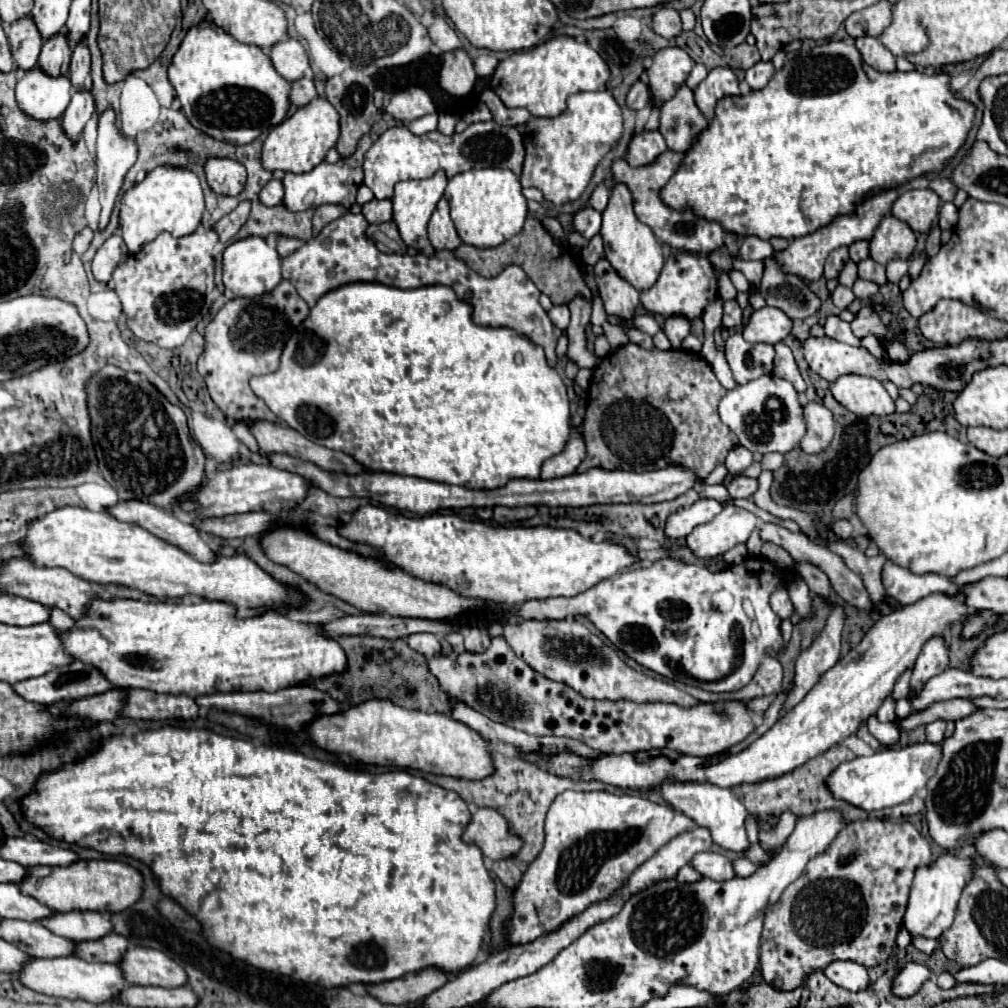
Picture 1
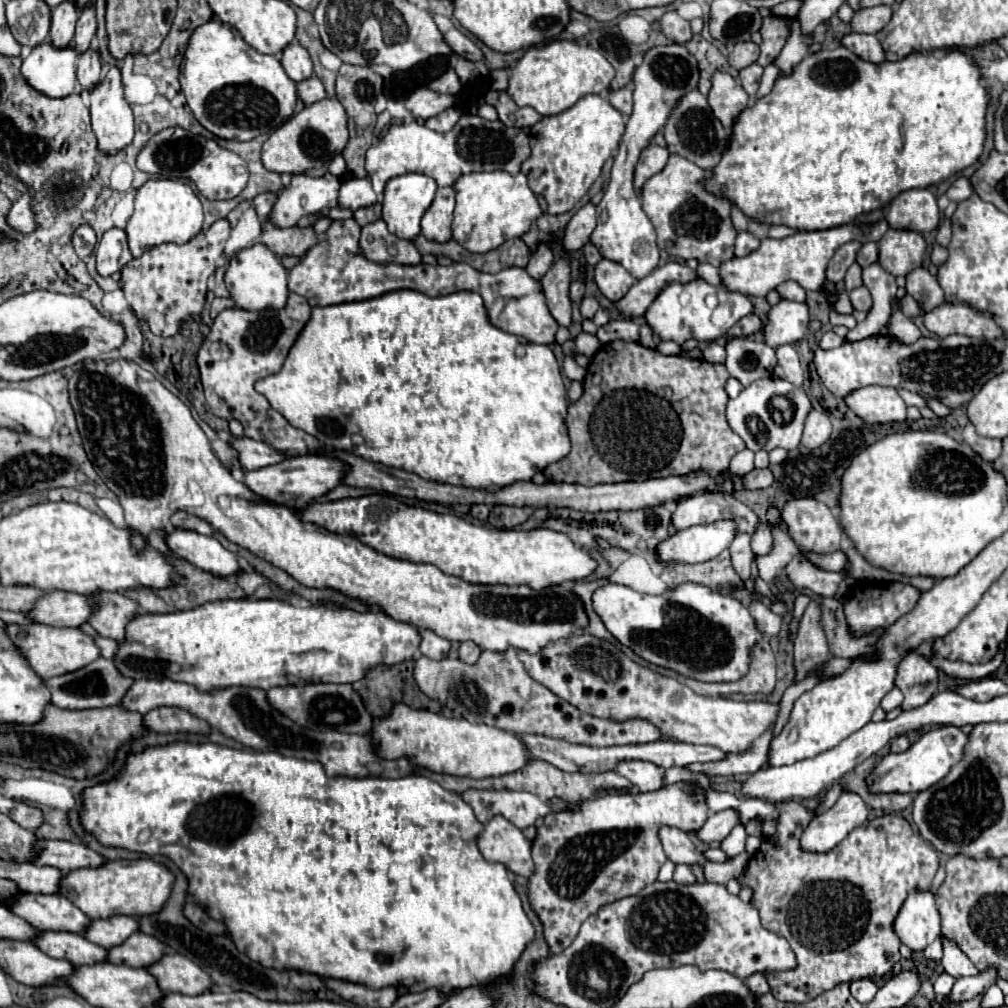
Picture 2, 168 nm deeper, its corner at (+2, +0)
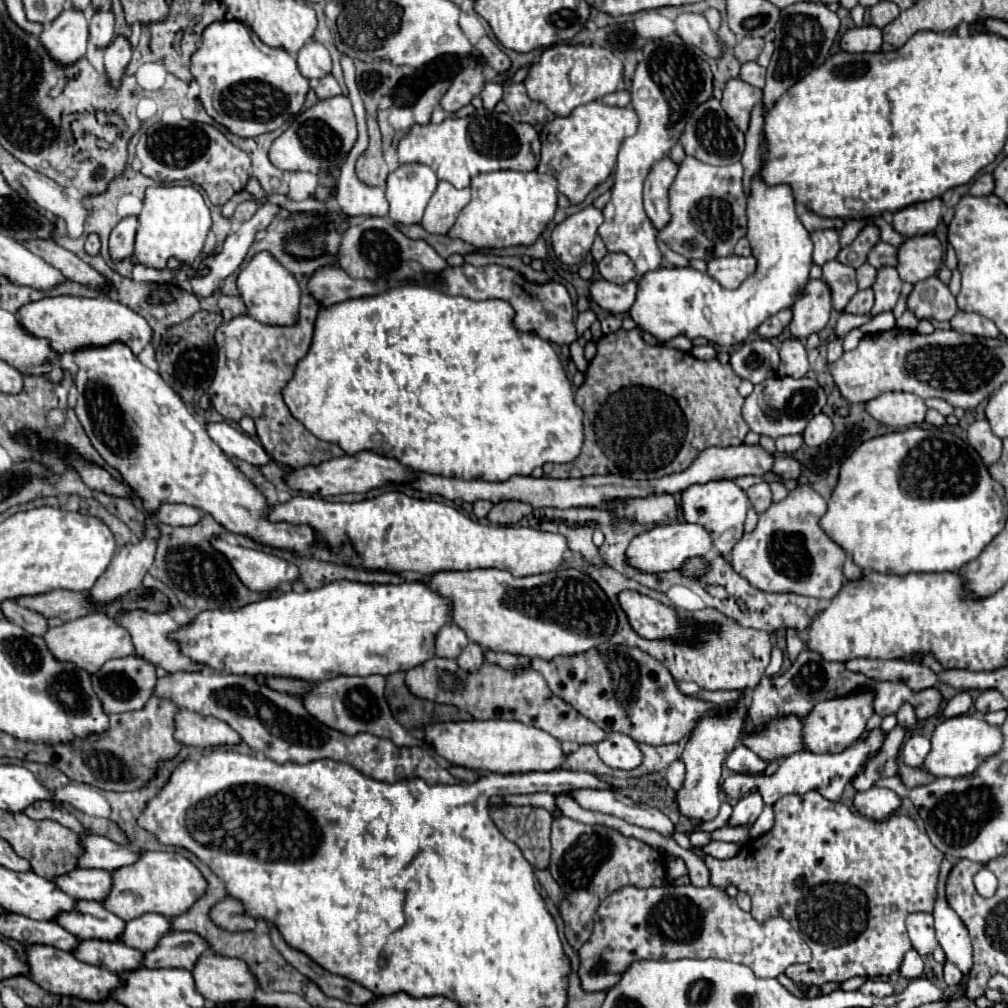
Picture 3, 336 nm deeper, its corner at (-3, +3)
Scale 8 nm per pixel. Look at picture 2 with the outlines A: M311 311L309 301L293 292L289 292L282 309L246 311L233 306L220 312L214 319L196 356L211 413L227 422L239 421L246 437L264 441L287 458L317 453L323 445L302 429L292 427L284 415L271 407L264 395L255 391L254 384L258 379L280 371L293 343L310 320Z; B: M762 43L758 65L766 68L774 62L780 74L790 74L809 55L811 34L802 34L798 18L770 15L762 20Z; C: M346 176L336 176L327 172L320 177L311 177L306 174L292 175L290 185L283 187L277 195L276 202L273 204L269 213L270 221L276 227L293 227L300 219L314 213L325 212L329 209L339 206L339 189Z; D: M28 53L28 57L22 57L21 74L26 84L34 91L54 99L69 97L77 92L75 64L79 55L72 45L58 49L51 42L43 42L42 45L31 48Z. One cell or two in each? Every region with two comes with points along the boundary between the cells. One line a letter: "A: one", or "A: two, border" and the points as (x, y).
A: one
B: two, border (793, 18), (789, 35), (783, 47), (772, 61)
C: one
D: one

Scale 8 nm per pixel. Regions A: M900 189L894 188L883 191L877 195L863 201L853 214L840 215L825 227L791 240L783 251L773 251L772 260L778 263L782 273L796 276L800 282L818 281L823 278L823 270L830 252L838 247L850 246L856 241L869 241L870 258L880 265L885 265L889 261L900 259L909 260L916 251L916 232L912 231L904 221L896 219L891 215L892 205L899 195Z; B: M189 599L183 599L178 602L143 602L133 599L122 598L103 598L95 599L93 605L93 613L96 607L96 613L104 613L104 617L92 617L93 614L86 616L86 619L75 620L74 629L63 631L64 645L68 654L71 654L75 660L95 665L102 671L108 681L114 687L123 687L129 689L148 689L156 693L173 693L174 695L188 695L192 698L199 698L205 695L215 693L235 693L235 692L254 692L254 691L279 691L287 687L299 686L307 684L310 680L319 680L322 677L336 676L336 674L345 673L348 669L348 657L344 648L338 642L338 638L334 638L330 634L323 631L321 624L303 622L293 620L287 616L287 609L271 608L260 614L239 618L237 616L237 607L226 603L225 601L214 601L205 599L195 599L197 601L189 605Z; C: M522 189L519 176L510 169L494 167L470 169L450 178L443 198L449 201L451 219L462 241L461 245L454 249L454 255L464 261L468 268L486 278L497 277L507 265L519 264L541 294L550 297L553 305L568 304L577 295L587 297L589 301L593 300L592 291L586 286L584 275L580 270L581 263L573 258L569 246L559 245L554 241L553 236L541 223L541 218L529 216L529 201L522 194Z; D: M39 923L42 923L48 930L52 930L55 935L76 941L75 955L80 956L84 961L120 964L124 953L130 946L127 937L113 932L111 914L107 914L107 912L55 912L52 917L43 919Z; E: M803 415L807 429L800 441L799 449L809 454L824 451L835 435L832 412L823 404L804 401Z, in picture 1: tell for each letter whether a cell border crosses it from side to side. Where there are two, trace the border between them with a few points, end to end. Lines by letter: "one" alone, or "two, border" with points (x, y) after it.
A: two, border (890, 214), (877, 225), (869, 242)
B: one
C: two, border (528, 215), (518, 232), (496, 246), (478, 248), (462, 243)
D: two, border (112, 932), (96, 940), (81, 940), (76, 943)
E: one

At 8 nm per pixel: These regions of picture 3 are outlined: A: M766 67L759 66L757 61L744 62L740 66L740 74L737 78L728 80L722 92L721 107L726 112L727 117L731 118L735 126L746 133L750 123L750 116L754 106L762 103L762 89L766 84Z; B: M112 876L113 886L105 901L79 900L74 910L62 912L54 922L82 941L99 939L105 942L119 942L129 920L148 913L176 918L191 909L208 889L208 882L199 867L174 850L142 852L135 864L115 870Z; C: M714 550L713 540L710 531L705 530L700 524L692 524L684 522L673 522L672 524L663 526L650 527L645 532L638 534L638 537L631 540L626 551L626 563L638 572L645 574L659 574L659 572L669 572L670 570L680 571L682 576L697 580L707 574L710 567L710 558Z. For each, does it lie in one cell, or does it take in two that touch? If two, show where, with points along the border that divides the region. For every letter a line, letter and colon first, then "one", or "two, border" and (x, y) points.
A: two, border (738, 77), (750, 83), (761, 89)
B: two, border (102, 902), (107, 909), (126, 921)
C: two, border (708, 556), (689, 557), (678, 570)

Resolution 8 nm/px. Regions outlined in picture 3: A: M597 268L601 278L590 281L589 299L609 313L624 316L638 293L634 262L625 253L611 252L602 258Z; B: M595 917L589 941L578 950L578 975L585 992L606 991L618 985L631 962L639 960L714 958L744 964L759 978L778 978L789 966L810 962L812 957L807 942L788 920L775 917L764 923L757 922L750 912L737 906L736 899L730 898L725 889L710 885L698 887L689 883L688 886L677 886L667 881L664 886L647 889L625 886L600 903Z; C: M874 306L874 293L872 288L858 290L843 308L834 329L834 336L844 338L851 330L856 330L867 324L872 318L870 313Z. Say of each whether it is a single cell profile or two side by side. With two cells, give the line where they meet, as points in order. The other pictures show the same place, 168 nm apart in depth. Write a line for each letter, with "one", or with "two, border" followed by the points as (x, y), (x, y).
A: two, border (601, 278), (620, 284), (630, 279), (635, 279)
B: one
C: two, border (842, 313), (856, 314), (869, 314)

